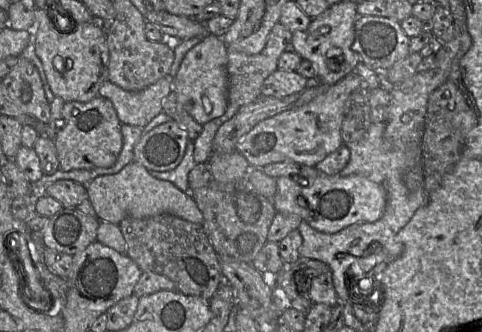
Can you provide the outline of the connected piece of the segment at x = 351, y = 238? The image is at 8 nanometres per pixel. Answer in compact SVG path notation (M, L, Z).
M371 123L371 125L368 129L368 132L367 132L366 136L364 137L364 139L357 144L351 144L350 147L348 147L350 150L349 162L344 167L344 169L342 169L342 171L339 173L339 175L341 175L341 176L363 175L363 176L369 178L370 180L379 183L381 186L384 187L386 194L387 194L387 204L386 204L386 208L385 208L385 211L384 211L382 217L379 220L374 221L374 222L363 222L363 223L357 223L357 224L350 225L350 226L348 226L348 227L346 227L346 228L344 228L341 231L338 231L336 233L323 233L323 232L317 231L314 228L312 228L305 221L302 221L298 227L298 231L300 232L300 234L302 236L302 240L303 240L302 245L299 248L300 256L304 257L304 258L308 258L308 259L320 260L329 266L329 268L331 270L331 274L332 274L334 288L335 288L336 293L338 295L338 304L337 305L340 305L340 306L342 306L347 301L350 301L350 304L354 303L354 294L353 294L353 292L352 292L352 290L348 284L348 281L347 281L348 276L349 276L348 280L355 278L355 280L357 279L357 281L359 279L363 279L363 278L374 277L374 275L381 272L386 267L387 264L391 263L392 261L397 259L402 254L403 246L400 242L397 241L397 234L408 223L408 221L411 219L411 217L413 216L415 211L426 202L427 192L425 189L424 172L422 169L422 153L421 153L421 164L416 164L415 160L411 160L401 150L393 149L388 143L385 143L385 141L383 140L384 128L385 128L384 123Z

